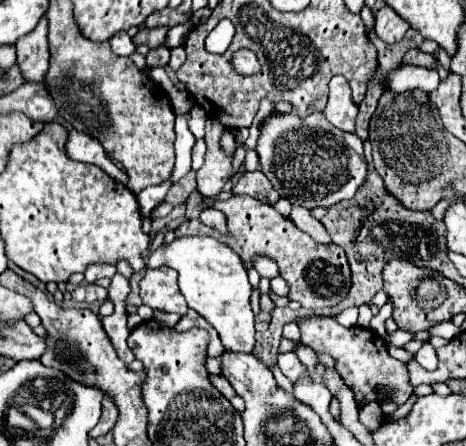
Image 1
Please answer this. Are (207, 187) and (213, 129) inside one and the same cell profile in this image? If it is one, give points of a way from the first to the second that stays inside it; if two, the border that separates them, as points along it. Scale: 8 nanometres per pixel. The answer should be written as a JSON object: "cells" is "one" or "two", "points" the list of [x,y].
{"cells":"one","points":[[216,159]]}

